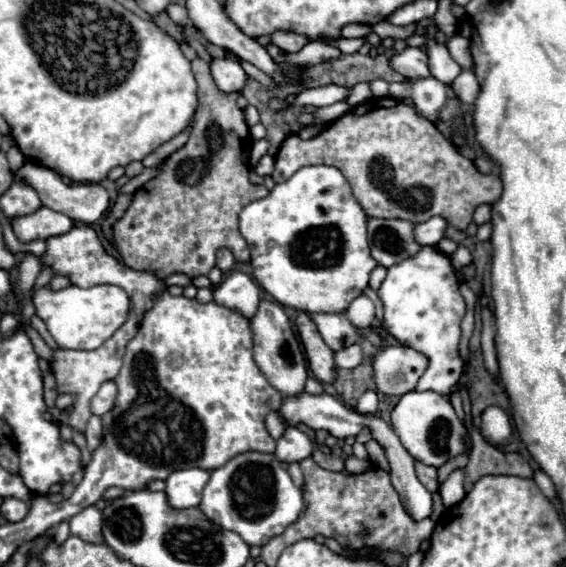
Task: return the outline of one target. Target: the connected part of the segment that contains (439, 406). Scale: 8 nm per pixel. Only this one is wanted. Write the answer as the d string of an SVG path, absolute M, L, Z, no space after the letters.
M434 391L404 393L400 397L400 401L396 403L396 407L392 409L392 427L394 427L396 435L400 437L402 445L406 447L406 451L414 459L418 459L426 465L440 467L450 457L460 455L464 451L466 429L460 423L460 419L456 417L450 401L444 399L444 395L440 395L440 393L434 393Z

